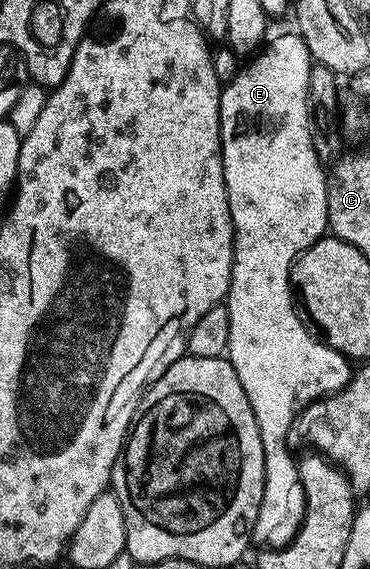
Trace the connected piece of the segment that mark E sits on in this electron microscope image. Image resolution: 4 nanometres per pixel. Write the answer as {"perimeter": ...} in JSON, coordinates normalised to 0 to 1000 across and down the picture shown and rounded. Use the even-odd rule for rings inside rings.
{"perimeter":[[[781,53],[770,63],[746,63],[732,70],[735,65],[662,111],[673,111],[662,120],[657,114],[641,125],[632,139],[614,142],[603,149],[595,163],[595,274],[605,279],[605,318],[611,320],[616,353],[622,355],[627,409],[638,420],[638,427],[627,432],[627,494],[616,504],[611,522],[616,550],[622,552],[622,598],[611,629],[632,643],[632,657],[643,657],[643,671],[654,671],[654,685],[665,685],[665,699],[676,707],[676,721],[686,721],[686,735],[697,742],[697,763],[708,770],[714,859],[708,861],[708,886],[697,896],[697,910],[686,917],[686,931],[681,933],[681,956],[700,960],[705,965],[770,963],[805,938],[805,931],[822,916],[822,863],[811,845],[811,819],[803,803],[797,800],[789,803],[784,789],[757,787],[768,780],[768,772],[778,766],[778,757],[789,752],[789,743],[800,738],[800,729],[830,721],[851,703],[870,703],[878,696],[892,696],[903,689],[922,689],[941,677],[941,670],[949,668],[957,652],[941,627],[927,626],[922,619],[903,615],[889,605],[878,605],[873,598],[846,591],[832,582],[827,571],[811,564],[811,552],[795,533],[795,508],[786,497],[789,467],[800,462],[800,452],[827,441],[851,422],[868,420],[889,406],[884,383],[886,309],[881,308],[878,290],[843,255],[838,221],[832,220],[830,158],[838,144],[838,123],[849,111],[846,102],[832,91],[827,74],[797,54]]]}

